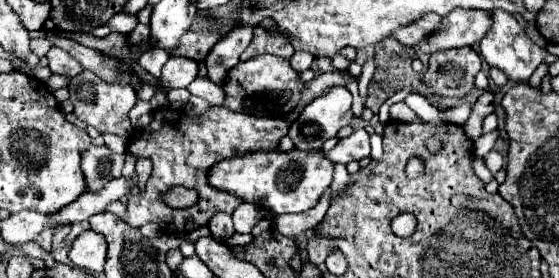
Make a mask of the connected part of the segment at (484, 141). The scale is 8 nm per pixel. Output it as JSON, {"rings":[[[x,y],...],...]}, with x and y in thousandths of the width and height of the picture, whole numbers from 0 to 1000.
{"rings":[[[884,468],[873,482],[862,486],[852,511],[852,547],[869,550],[884,525],[889,496],[893,493],[891,468]]]}

